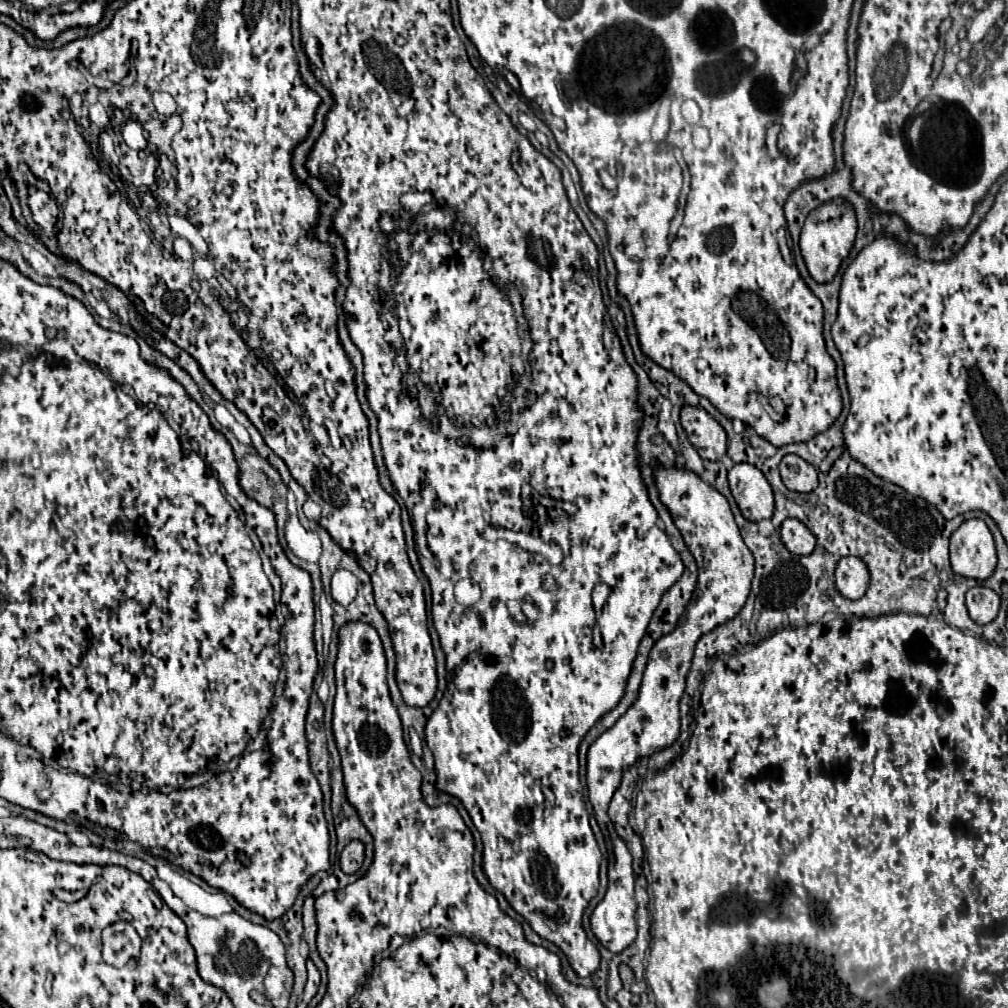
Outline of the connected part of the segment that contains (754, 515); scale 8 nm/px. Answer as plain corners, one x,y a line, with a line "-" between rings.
737,463
729,471
729,487
731,493
743,513
749,521
761,521
771,519
775,509
775,497
769,481
765,481
765,475
749,463

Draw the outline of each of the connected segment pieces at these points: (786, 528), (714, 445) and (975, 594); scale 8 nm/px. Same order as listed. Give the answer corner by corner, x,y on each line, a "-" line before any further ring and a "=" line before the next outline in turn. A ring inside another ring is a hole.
797,519
783,521
781,539
793,555
809,555
817,545
817,539
813,537
813,533
809,533
809,529
805,529
805,523
=
685,405
681,411
683,429
697,449
697,453
707,461
719,461
727,453
725,429
705,411
=
977,585
967,591
967,611
977,625
991,623
999,613
999,595
993,589

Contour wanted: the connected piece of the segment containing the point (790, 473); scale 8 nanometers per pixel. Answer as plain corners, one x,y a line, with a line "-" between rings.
785,455
779,463
779,471
785,487
791,491
809,493
817,487
815,467
797,455

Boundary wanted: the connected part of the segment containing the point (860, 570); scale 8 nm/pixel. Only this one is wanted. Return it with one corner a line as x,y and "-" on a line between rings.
843,557
835,571
835,585
847,599
861,599
869,589
869,569
859,557

